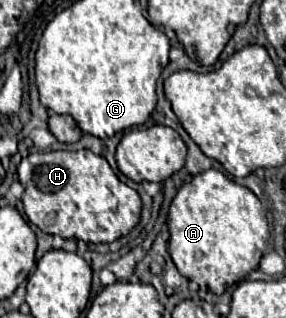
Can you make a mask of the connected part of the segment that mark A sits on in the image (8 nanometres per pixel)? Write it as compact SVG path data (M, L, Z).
M209 168L185 182L169 206L169 254L177 270L221 294L259 266L267 248L269 224L261 200L245 186Z

